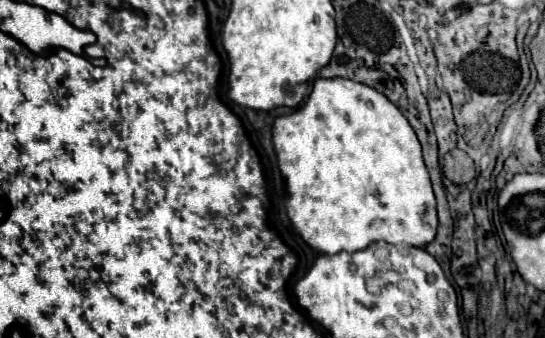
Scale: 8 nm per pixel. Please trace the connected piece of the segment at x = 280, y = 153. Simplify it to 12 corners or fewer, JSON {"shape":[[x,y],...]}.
{"shape":[[316,79],[272,141],[318,253],[426,247],[414,129],[380,91]]}

